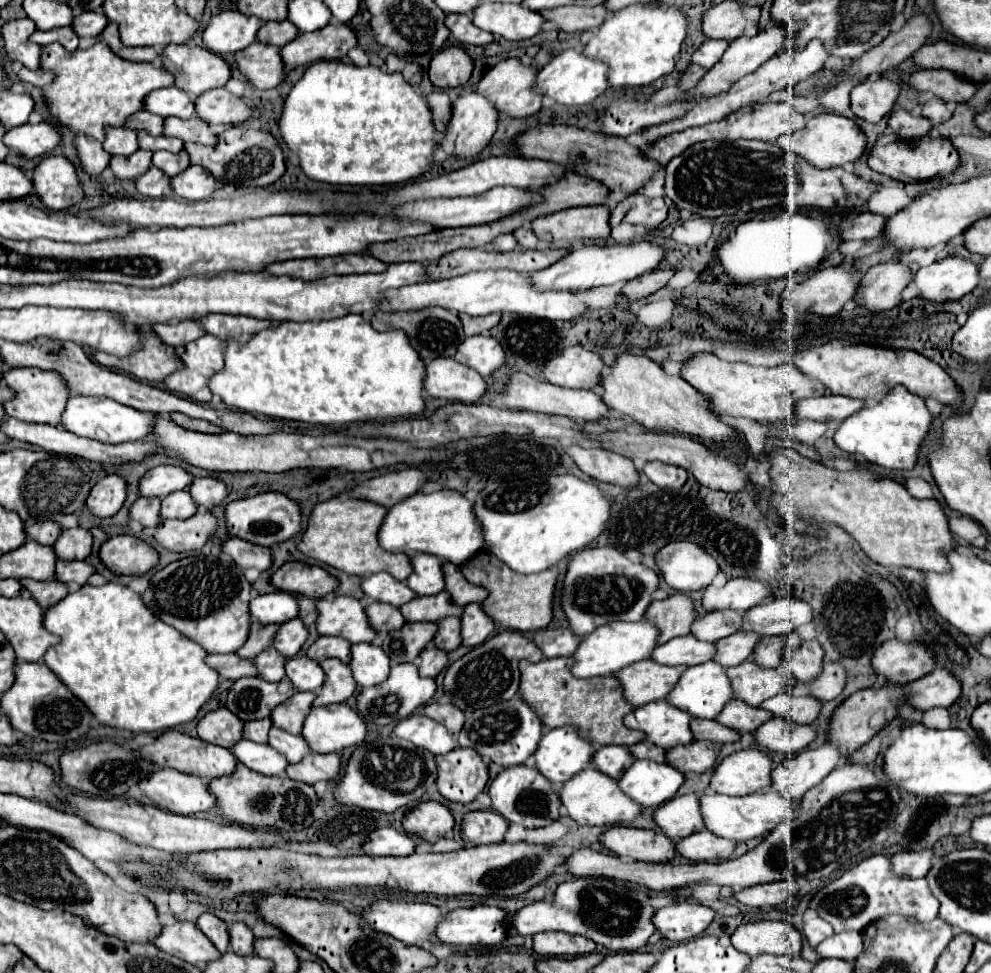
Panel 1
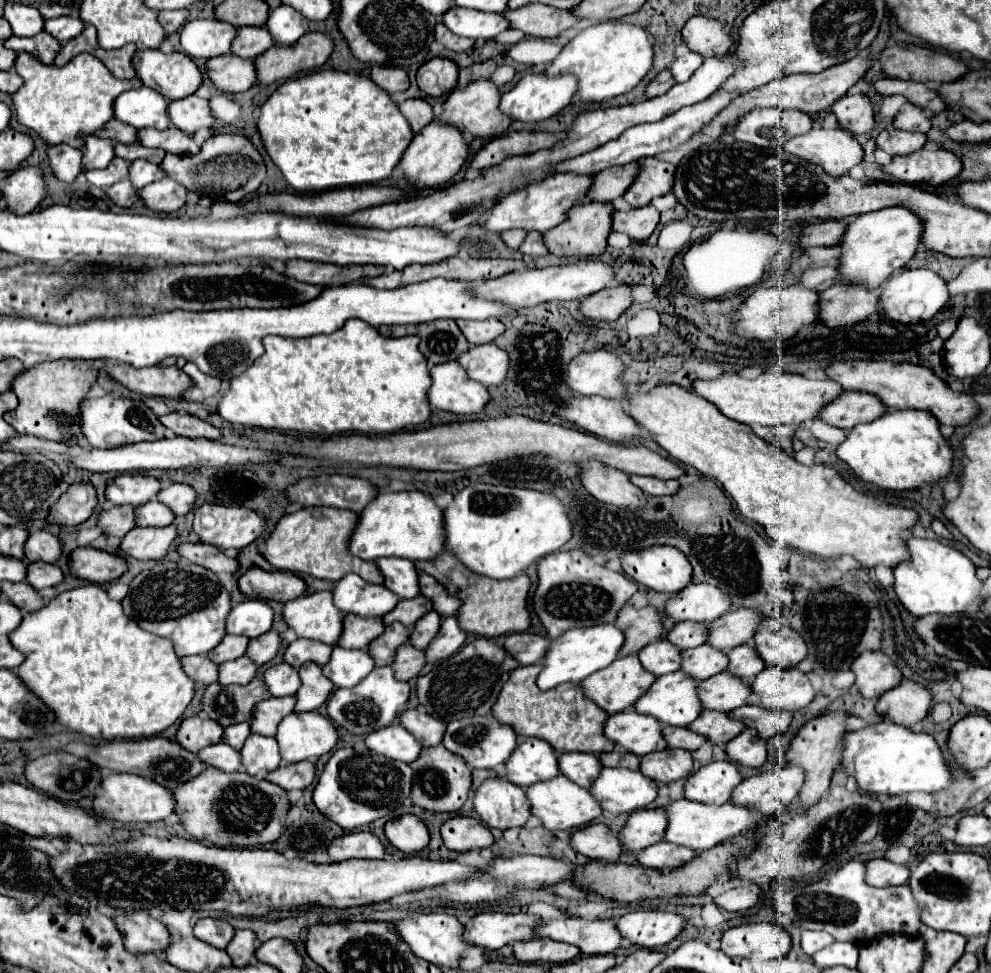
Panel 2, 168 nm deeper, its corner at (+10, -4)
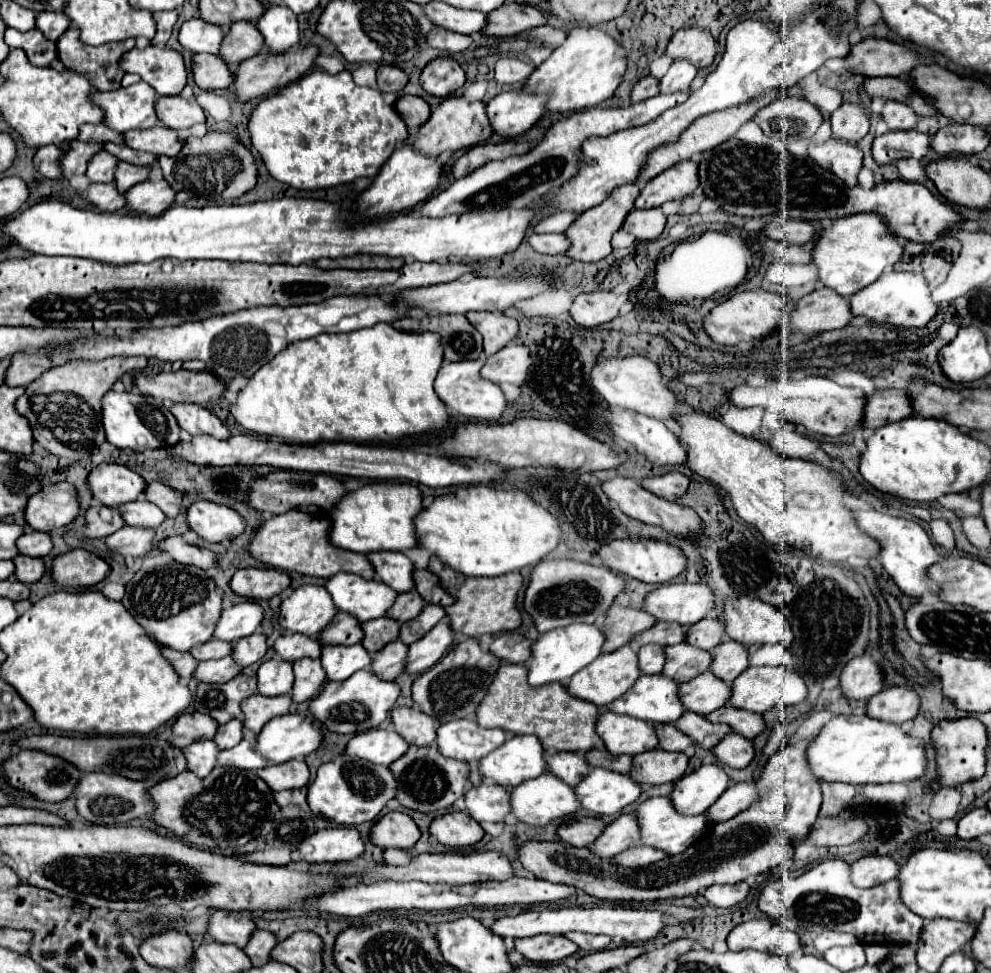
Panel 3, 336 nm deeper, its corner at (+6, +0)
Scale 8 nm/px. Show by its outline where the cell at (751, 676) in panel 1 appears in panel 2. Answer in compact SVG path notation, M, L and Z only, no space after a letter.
M728 670L700 682L698 692L704 708L722 712L730 712L738 706L744 706L752 696L750 684Z

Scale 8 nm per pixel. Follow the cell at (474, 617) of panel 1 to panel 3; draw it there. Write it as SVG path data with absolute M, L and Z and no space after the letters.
M438 622L426 636L416 640L408 646L406 654L406 674L420 674L426 672L434 662L438 662L452 646L454 632L450 630L448 622Z

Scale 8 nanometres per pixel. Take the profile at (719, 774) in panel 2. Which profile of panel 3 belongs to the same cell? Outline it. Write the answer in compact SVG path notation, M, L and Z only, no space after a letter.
M716 764L702 766L692 774L682 776L670 794L672 806L684 816L696 816L706 812L722 792L728 788L728 776Z

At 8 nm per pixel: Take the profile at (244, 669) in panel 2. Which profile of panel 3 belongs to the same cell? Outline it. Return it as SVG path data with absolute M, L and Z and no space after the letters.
M230 656L226 658L218 658L218 660L206 660L206 662L198 662L192 678L196 678L198 682L226 682L232 680L232 676L238 676L242 668L238 668L238 664L234 664L234 660Z

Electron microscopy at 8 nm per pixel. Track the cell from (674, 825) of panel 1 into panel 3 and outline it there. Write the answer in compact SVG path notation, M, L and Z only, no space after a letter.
M622 814L604 828L604 832L590 844L590 850L600 858L612 858L636 842L638 822L634 820L634 814Z

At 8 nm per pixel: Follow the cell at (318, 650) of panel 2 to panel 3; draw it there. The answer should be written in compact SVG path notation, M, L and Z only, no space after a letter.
M282 634L274 642L274 650L282 660L294 662L294 660L300 660L304 656L318 658L322 652L322 644L318 644L316 638L310 638L304 634L292 634L292 636Z

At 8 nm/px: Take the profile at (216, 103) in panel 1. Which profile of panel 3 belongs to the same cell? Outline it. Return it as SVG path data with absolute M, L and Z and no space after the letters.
M160 96L156 100L156 114L158 120L172 130L180 130L180 128L190 128L194 124L206 122L204 110L198 106L198 102L194 98L186 100L180 96Z

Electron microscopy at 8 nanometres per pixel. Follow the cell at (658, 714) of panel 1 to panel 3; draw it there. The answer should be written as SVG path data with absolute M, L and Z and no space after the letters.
M604 712L598 716L596 734L602 738L604 748L614 756L618 754L636 756L638 752L658 748L658 740L654 740L652 724L632 716Z

